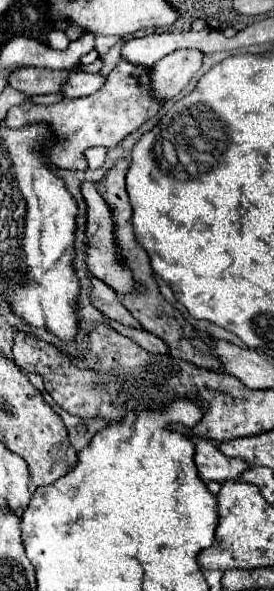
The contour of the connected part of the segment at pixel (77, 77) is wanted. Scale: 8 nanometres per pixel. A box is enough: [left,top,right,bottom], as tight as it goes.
[61,71,105,97]

